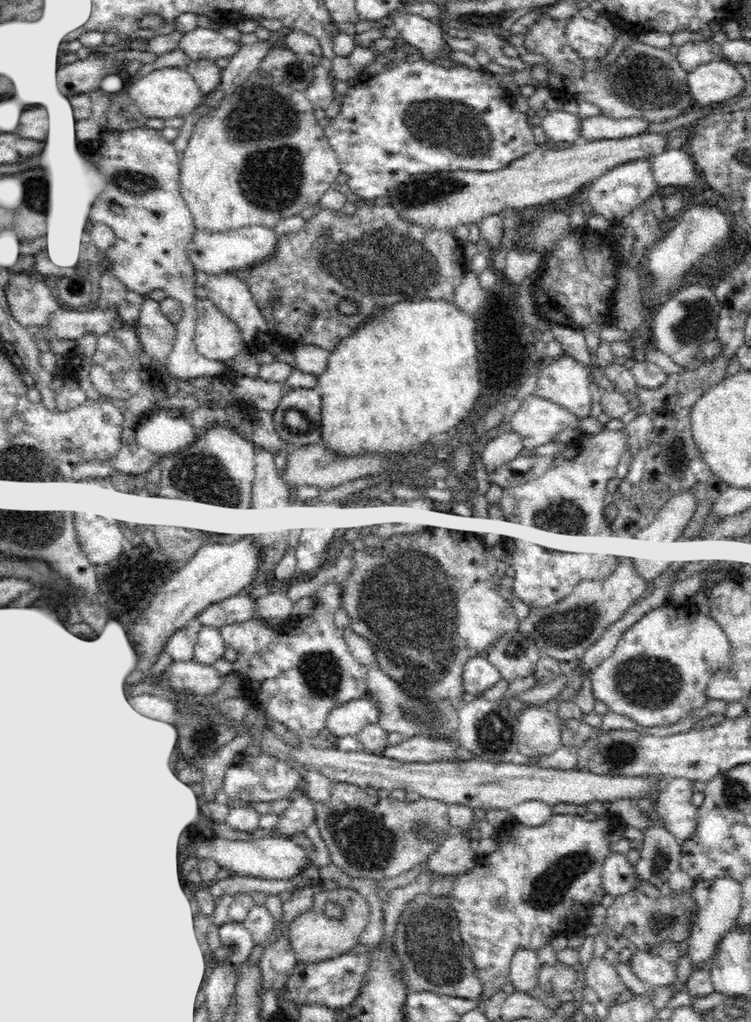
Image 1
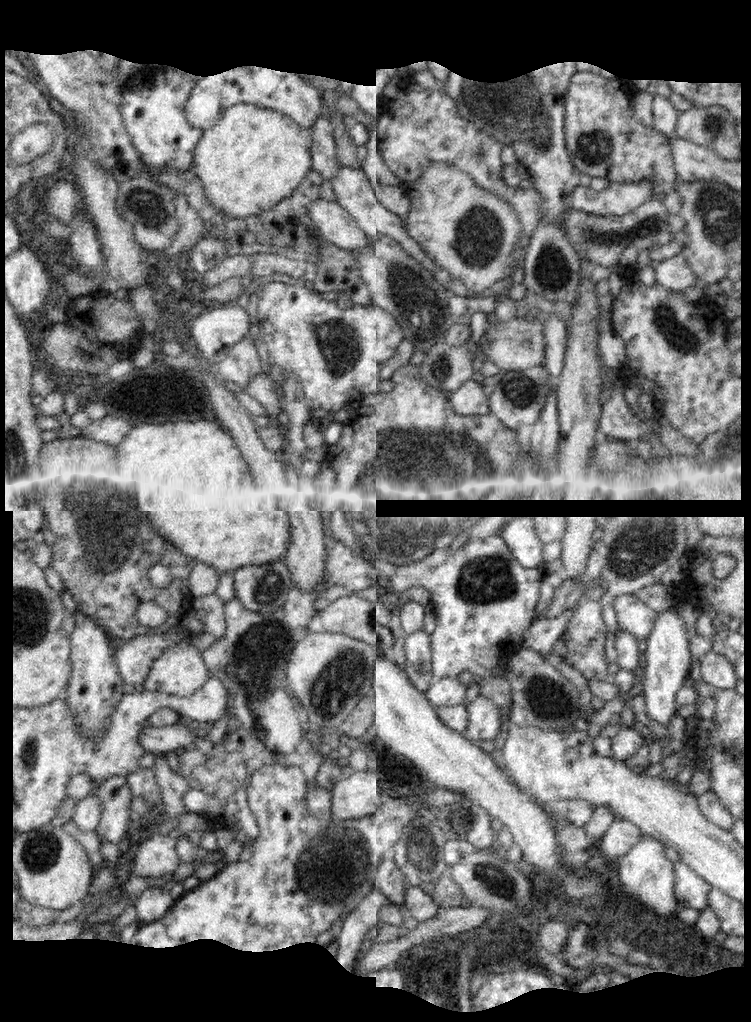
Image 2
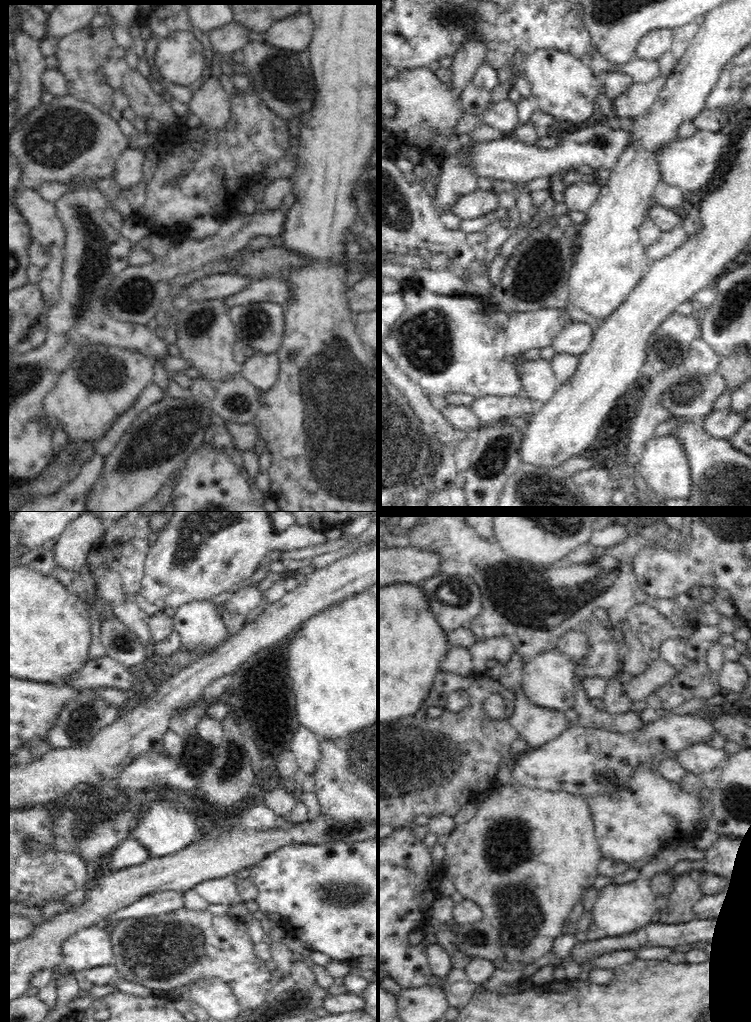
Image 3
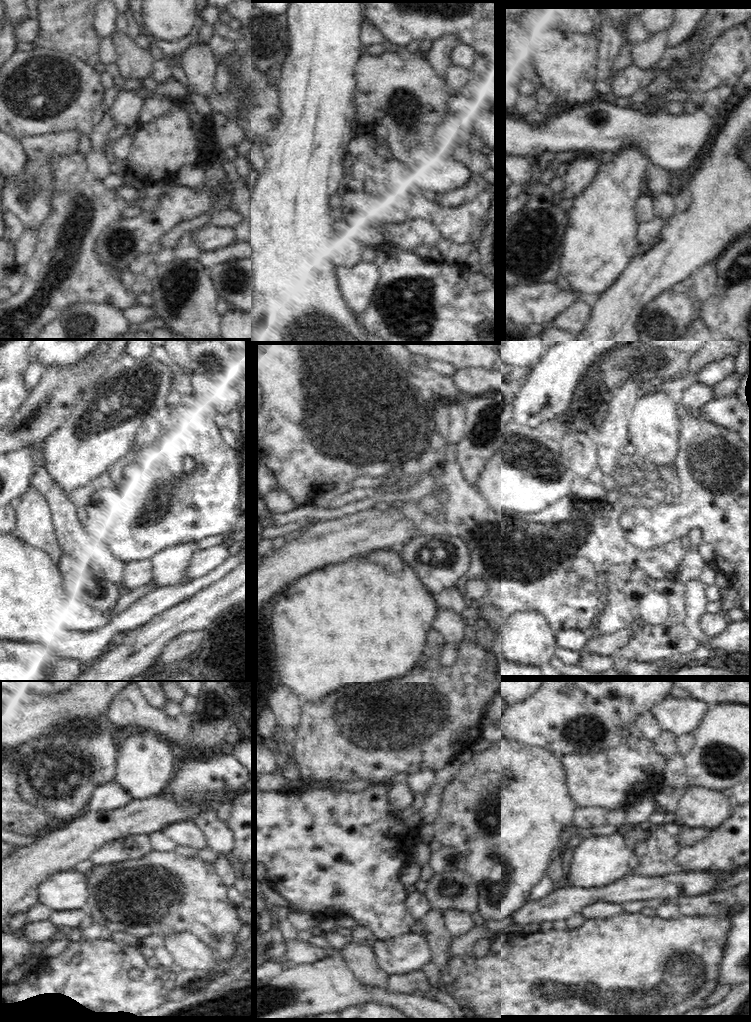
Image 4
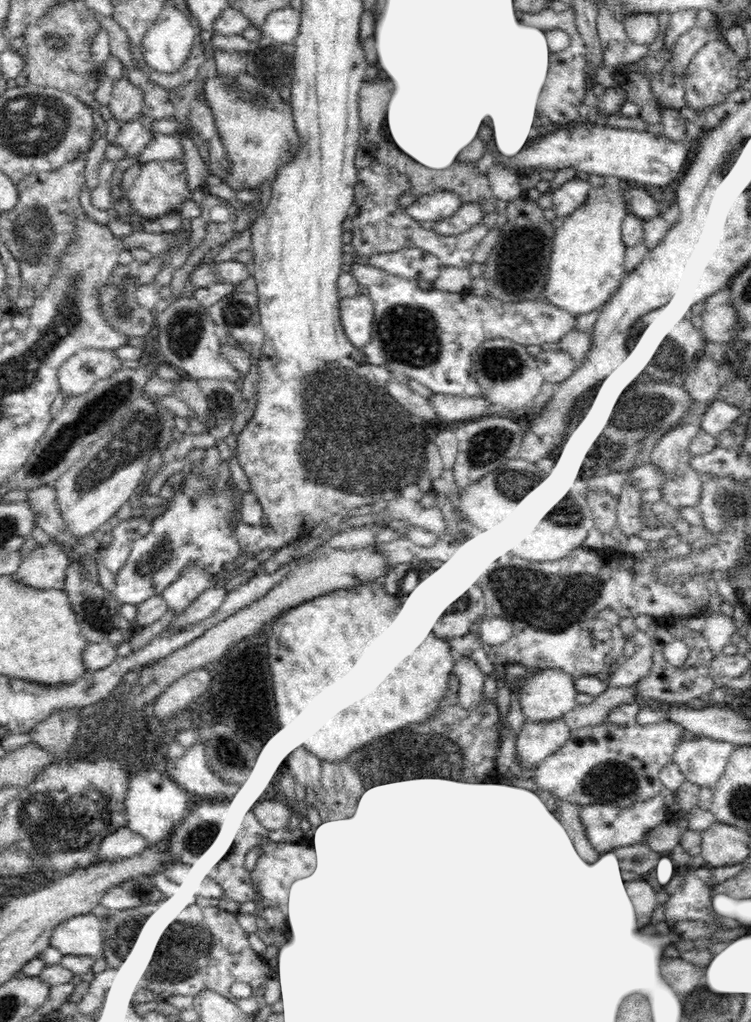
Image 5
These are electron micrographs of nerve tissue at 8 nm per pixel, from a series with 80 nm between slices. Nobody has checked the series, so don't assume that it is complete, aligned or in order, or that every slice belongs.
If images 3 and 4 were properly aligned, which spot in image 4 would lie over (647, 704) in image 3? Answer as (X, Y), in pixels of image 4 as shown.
(626, 658)

